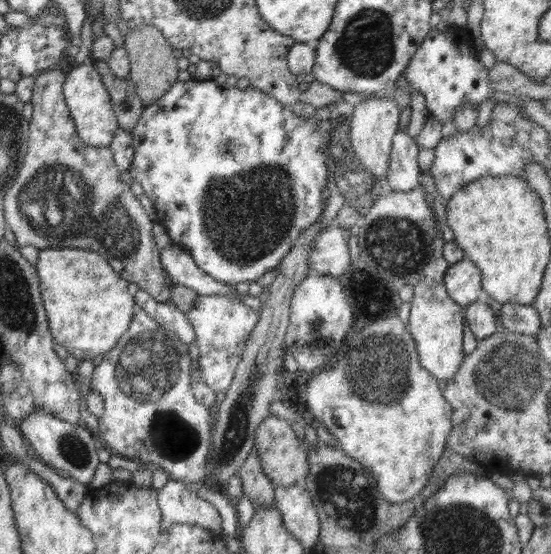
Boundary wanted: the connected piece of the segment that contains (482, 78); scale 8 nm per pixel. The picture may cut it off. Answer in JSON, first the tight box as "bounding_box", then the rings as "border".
{"bounding_box":[395,28,495,124],"border":[[[431,28],[422,41],[408,66],[395,83],[395,88],[403,91],[420,91],[425,100],[429,115],[436,117],[442,124],[454,121],[454,115],[465,104],[481,106],[487,99],[492,101],[495,91],[491,89],[488,70],[480,59],[471,52],[471,47],[459,37],[459,45],[449,30]]]}

